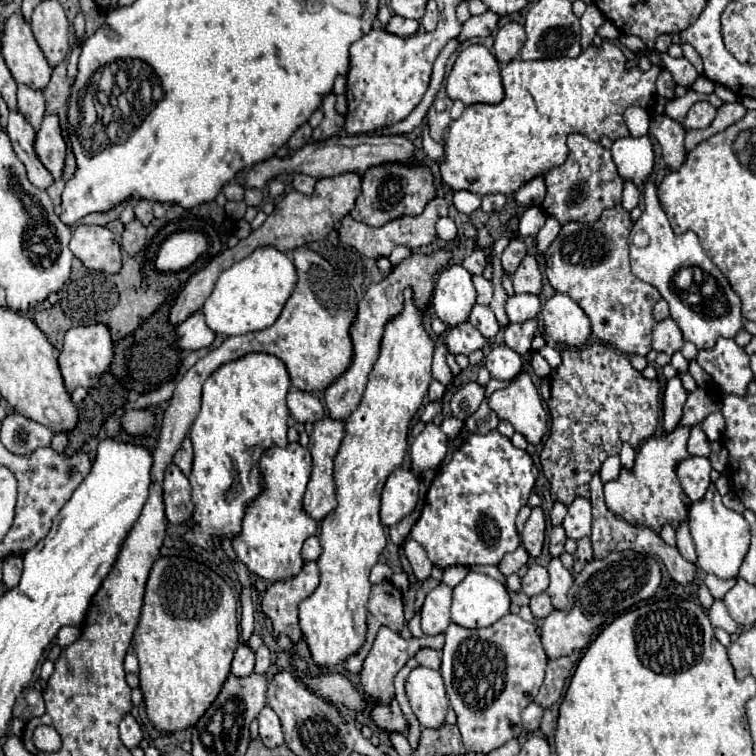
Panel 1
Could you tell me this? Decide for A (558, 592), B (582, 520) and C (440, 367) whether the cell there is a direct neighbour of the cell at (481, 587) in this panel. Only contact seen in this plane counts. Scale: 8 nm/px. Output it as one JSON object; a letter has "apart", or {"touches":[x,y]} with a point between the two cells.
{"A":"apart","B":"apart","C":"apart"}

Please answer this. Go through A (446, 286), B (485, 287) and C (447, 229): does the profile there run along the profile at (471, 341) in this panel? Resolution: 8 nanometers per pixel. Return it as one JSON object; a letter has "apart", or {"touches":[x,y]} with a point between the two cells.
{"A":{"touches":[457,325]},"B":"apart","C":"apart"}

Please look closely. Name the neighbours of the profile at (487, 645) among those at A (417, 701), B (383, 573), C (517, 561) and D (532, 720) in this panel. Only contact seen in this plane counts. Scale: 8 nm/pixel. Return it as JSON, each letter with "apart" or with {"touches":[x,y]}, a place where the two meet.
{"A":{"touches":[444,688]},"B":"apart","C":"apart","D":{"touches":[521,714]}}

